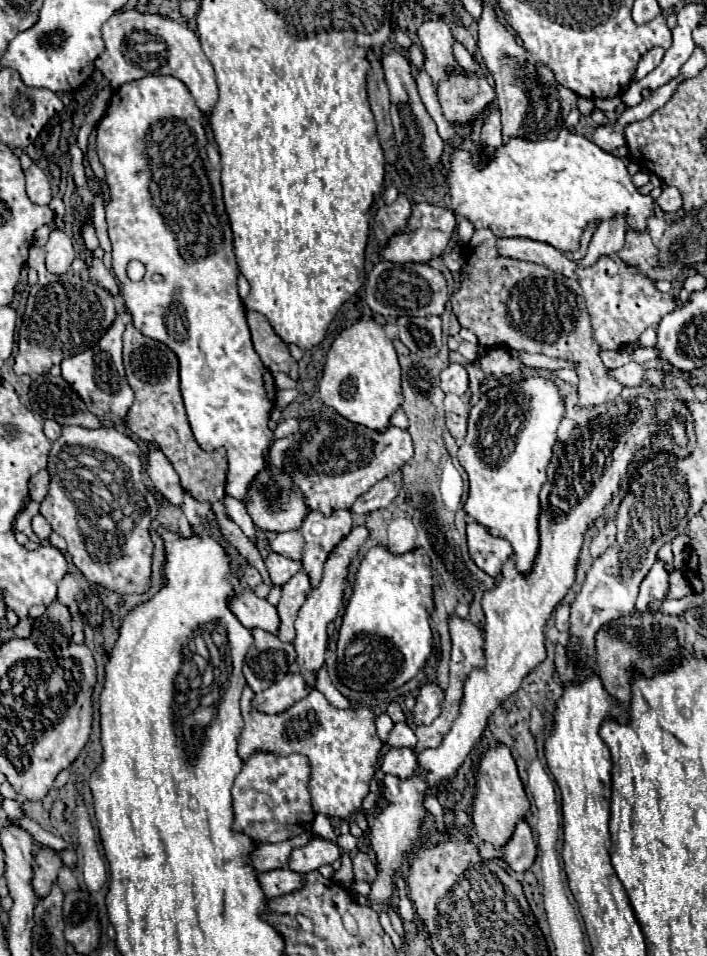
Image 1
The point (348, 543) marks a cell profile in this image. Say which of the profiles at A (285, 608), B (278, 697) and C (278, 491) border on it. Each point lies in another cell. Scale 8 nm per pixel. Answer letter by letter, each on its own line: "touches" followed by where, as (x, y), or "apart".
A: touches (296, 614)
B: touches (305, 678)
C: apart

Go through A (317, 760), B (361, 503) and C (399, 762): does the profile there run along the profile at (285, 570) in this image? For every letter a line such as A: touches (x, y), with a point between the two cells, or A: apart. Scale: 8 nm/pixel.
A: apart
B: apart
C: apart

